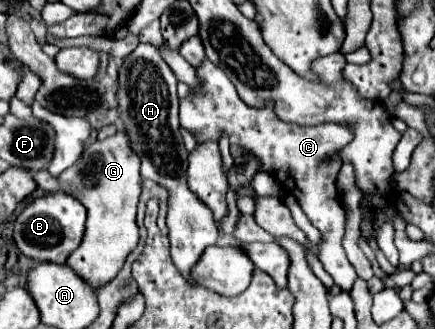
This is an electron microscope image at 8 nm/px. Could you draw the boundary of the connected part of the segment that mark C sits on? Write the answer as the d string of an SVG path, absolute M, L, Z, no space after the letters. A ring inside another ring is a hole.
M208 59L196 67L196 77L198 87L190 87L190 93L180 99L180 125L188 129L198 143L218 141L222 133L228 135L230 153L236 167L242 167L250 155L260 163L262 173L278 179L280 185L298 199L310 223L322 233L318 243L318 259L334 283L348 293L356 281L356 271L350 267L342 247L346 213L336 189L336 175L340 171L338 151L352 141L352 131L334 123L316 127L284 123L274 115L274 103L266 103L266 107L250 107L242 103L226 73Z

